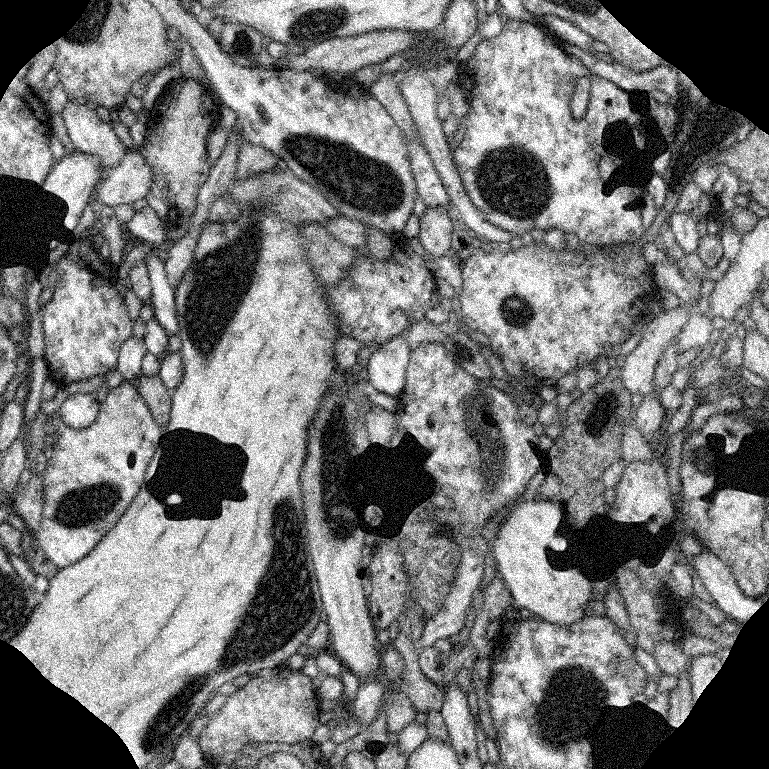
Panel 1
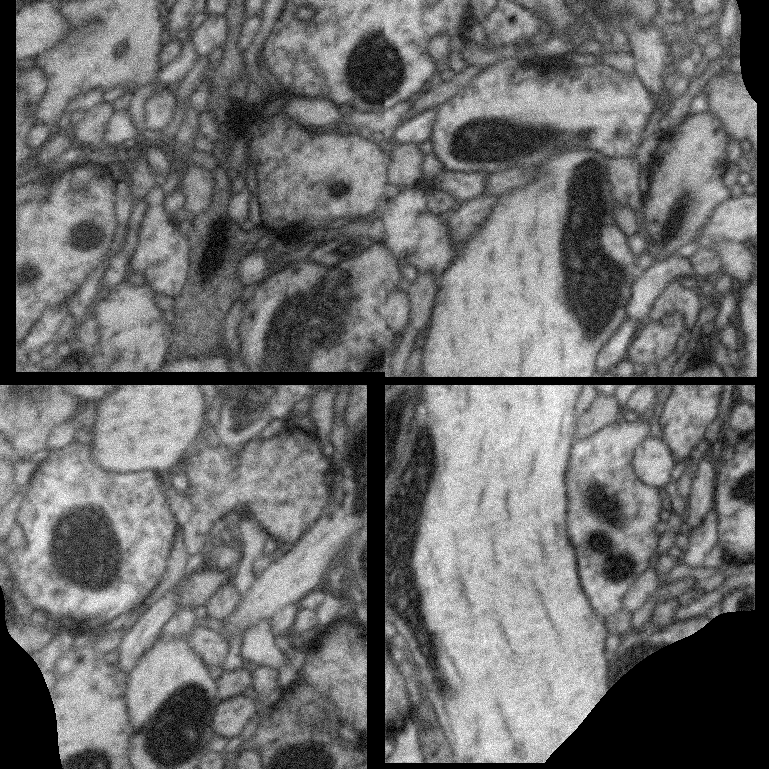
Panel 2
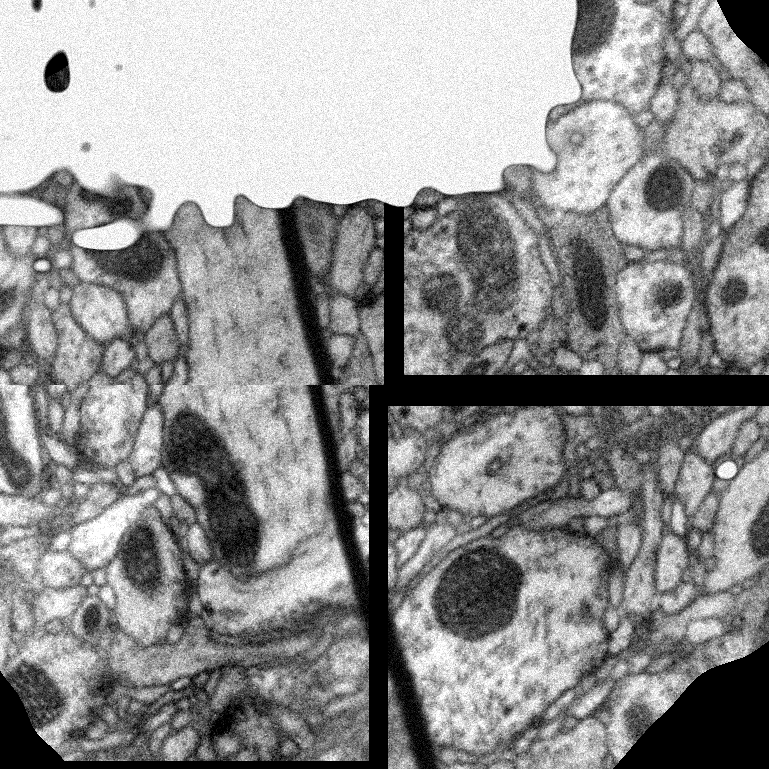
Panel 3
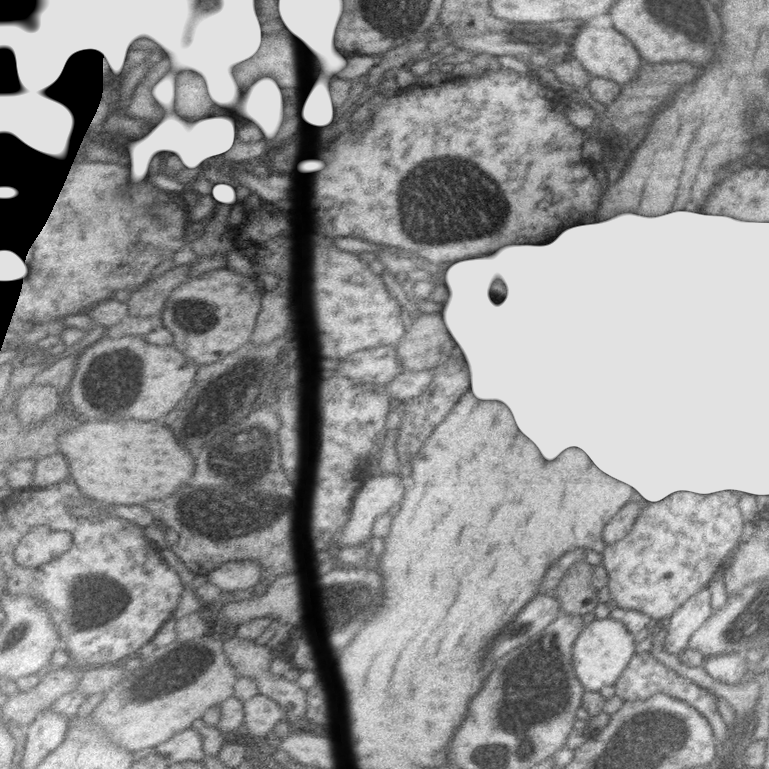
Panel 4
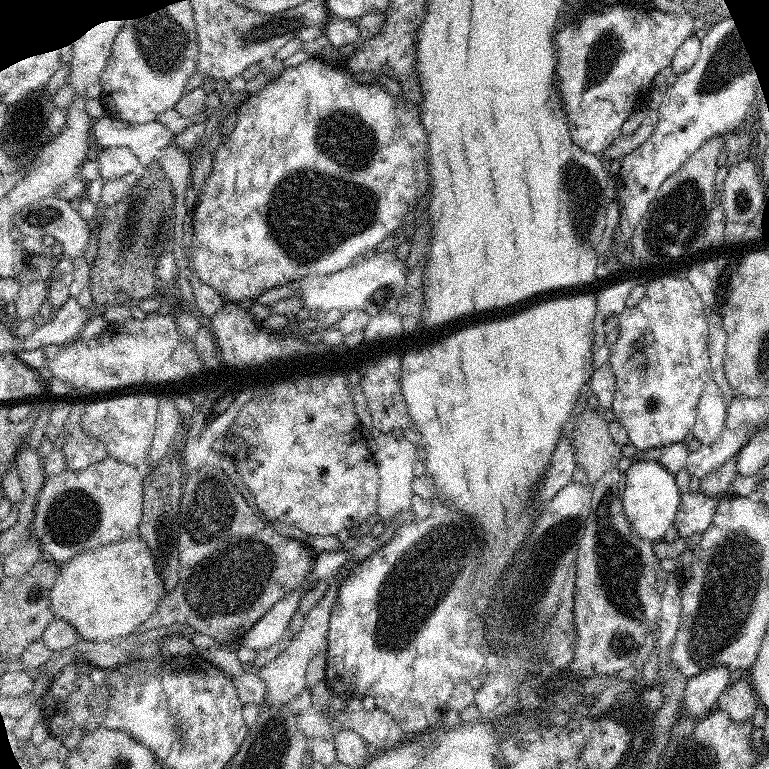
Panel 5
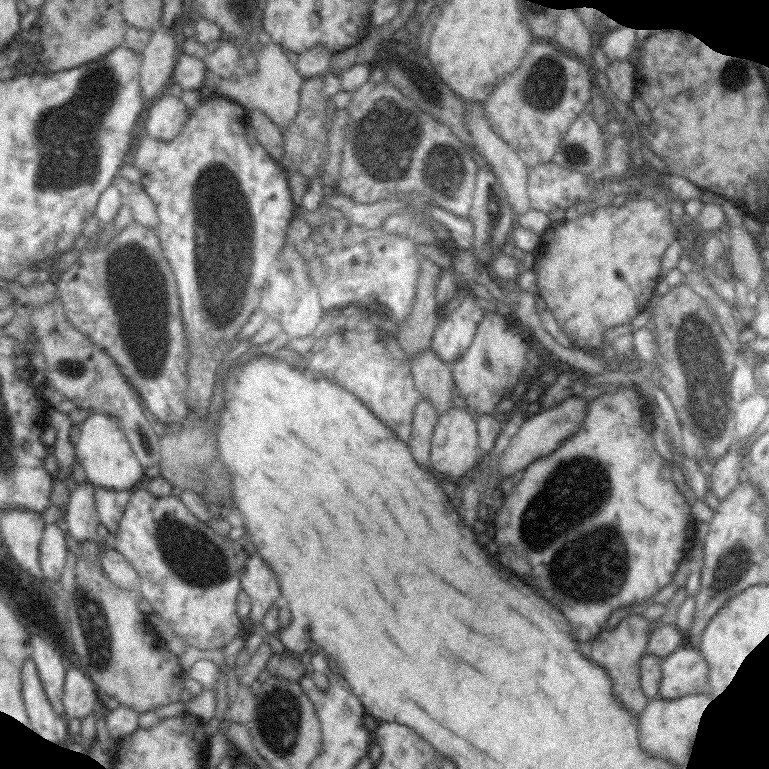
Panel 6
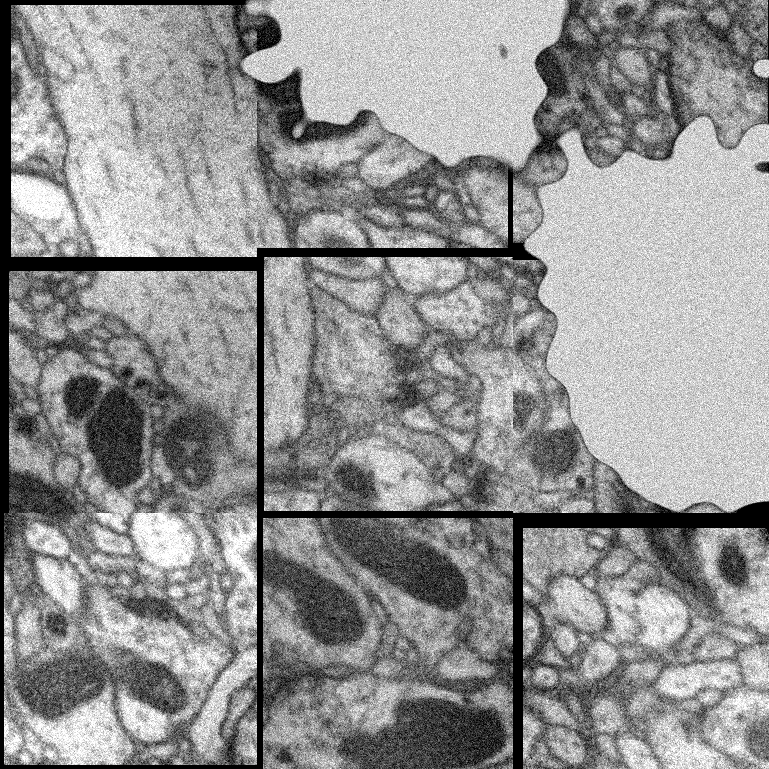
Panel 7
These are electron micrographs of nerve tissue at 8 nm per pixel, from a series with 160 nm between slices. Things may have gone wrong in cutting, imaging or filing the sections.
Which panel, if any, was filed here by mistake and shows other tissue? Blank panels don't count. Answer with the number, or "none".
none

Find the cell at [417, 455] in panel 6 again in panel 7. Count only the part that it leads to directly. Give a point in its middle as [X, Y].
[364, 296]

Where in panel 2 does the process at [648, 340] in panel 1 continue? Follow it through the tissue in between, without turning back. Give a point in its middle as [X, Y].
[198, 185]

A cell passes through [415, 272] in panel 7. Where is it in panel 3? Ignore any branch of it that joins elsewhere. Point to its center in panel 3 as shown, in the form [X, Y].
[490, 466]

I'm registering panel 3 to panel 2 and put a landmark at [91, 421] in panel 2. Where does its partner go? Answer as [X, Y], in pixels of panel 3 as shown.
[627, 147]

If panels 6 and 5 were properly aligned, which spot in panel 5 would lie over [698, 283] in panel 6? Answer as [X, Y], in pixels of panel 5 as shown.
[79, 292]

